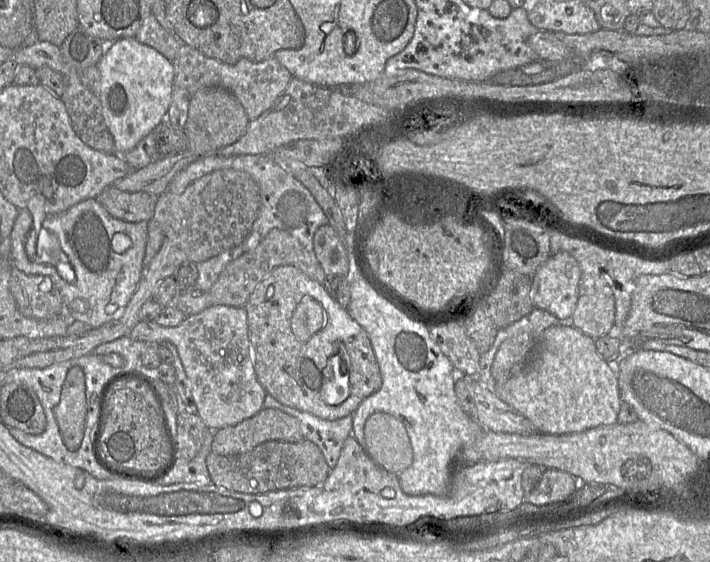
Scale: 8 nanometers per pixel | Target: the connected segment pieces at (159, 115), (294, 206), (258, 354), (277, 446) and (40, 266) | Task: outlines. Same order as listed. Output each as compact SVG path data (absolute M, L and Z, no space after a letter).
M124 37L116 40L113 46L103 54L97 67L101 77L99 99L102 115L114 138L115 154L124 156L167 119L174 83L173 61L169 61L154 48L140 43L135 37Z
M216 153L199 157L177 173L169 184L167 191L181 194L197 179L221 169L234 169L248 173L259 187L260 207L251 231L240 245L196 264L198 278L195 285L197 288L202 291L209 290L231 261L256 248L272 229L287 231L297 238L307 251L314 251L314 234L320 226L328 224L328 219L311 192L291 173L281 167L271 154L245 154L224 157Z
M293 265L274 268L249 296L245 309L256 376L280 403L325 420L352 415L364 399L382 386L382 376L365 329L319 283Z
M306 439L300 442L267 441L250 452L234 456L210 452L206 465L214 485L245 494L314 487L322 484L329 475L329 467L321 450Z
M91 198L79 202L60 214L48 215L41 225L44 225L41 233L47 243L51 243L52 240L49 234L57 238L60 248L66 255L66 258L62 258L62 264L57 264L55 268L51 265L51 257L48 261L41 259L37 251L37 231L33 233L32 215L28 210L18 209L18 215L10 235L11 265L28 276L49 278L62 298L65 315L70 319L87 323L92 328L99 328L110 321L121 318L141 278L148 237L148 221L126 222L114 218L96 198Z

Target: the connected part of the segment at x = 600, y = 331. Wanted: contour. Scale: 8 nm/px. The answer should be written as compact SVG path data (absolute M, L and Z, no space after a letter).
M609 286L594 294L579 296L572 325L594 340L613 332L615 300Z

